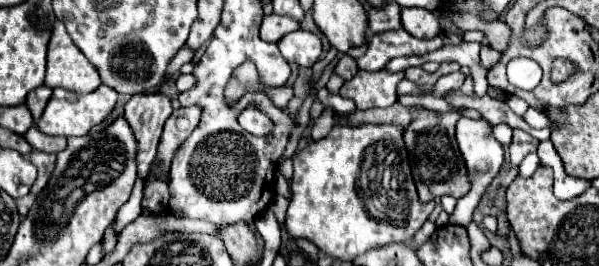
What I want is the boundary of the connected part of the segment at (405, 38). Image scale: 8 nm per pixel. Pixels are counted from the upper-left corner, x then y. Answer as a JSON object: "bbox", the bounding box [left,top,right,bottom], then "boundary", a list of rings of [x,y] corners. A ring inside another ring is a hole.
{"bbox":[358,28,444,72],"boundary":[[[404,28],[390,30],[390,34],[374,34],[370,38],[366,54],[358,58],[358,66],[360,70],[366,72],[378,72],[396,56],[412,56],[412,54],[420,56],[426,52],[434,52],[442,46],[444,42],[440,36],[432,40],[418,40],[410,36]]]}

